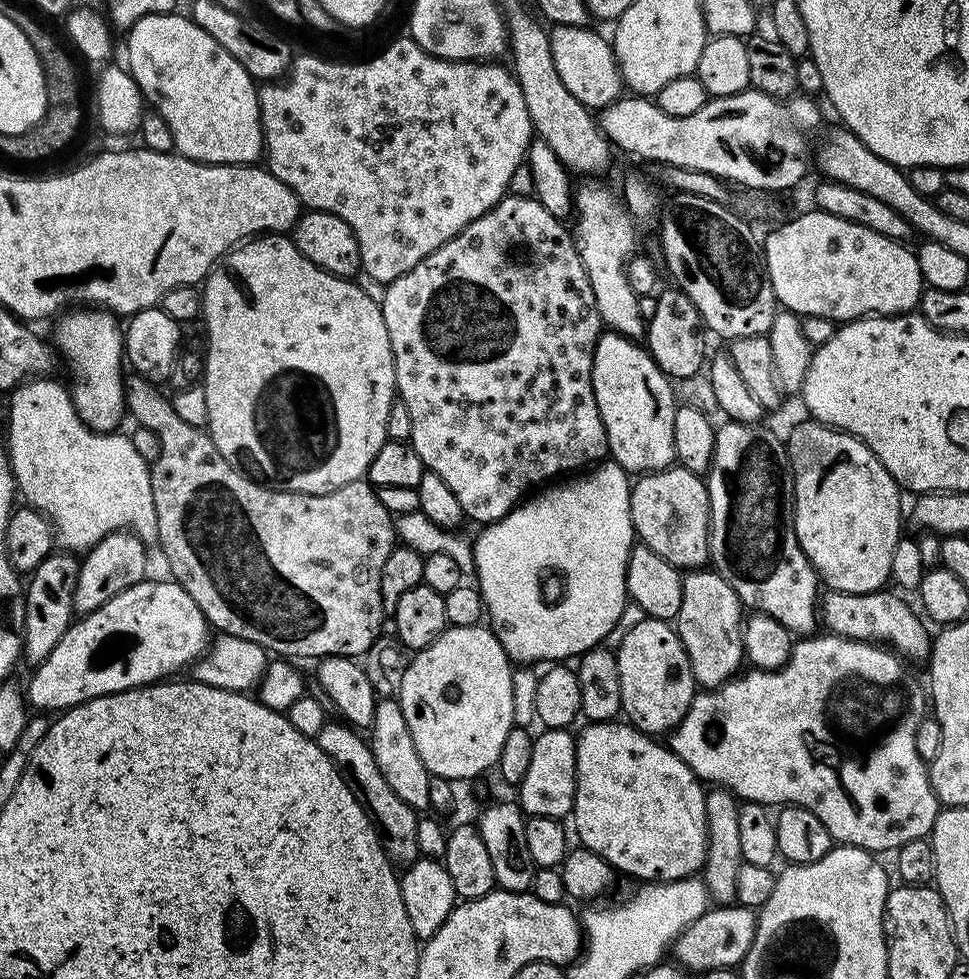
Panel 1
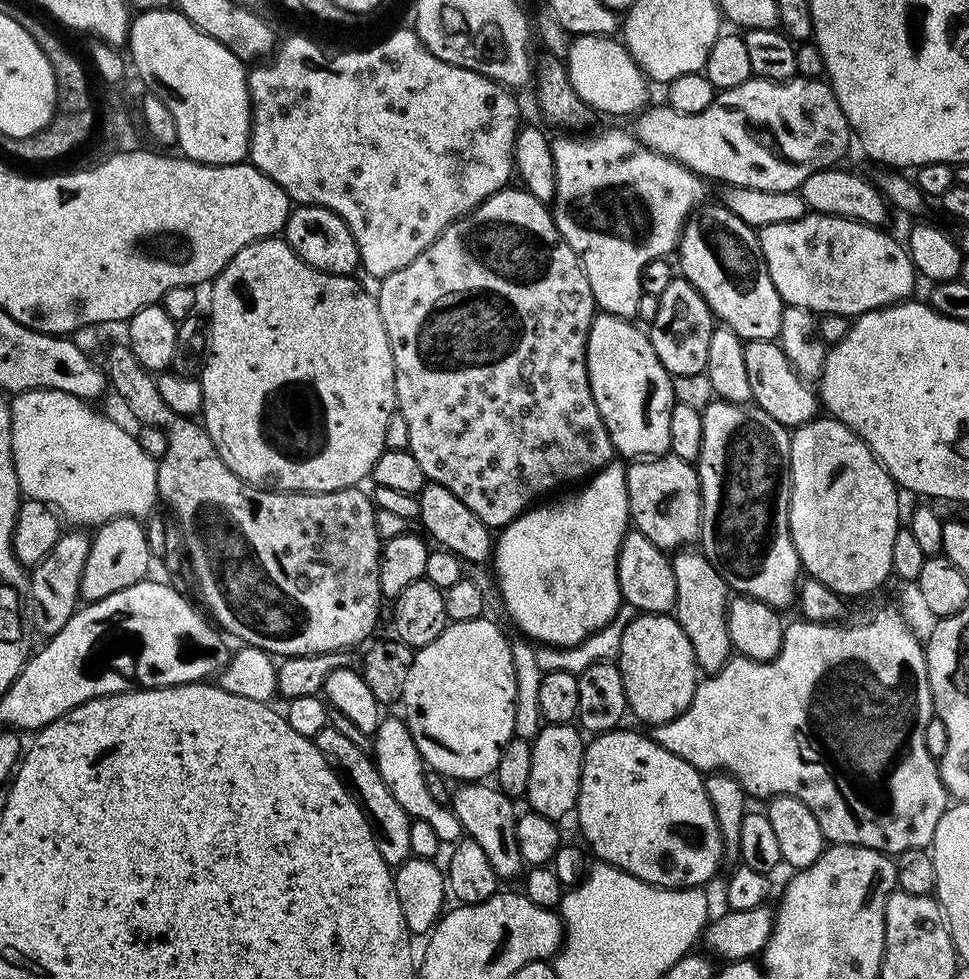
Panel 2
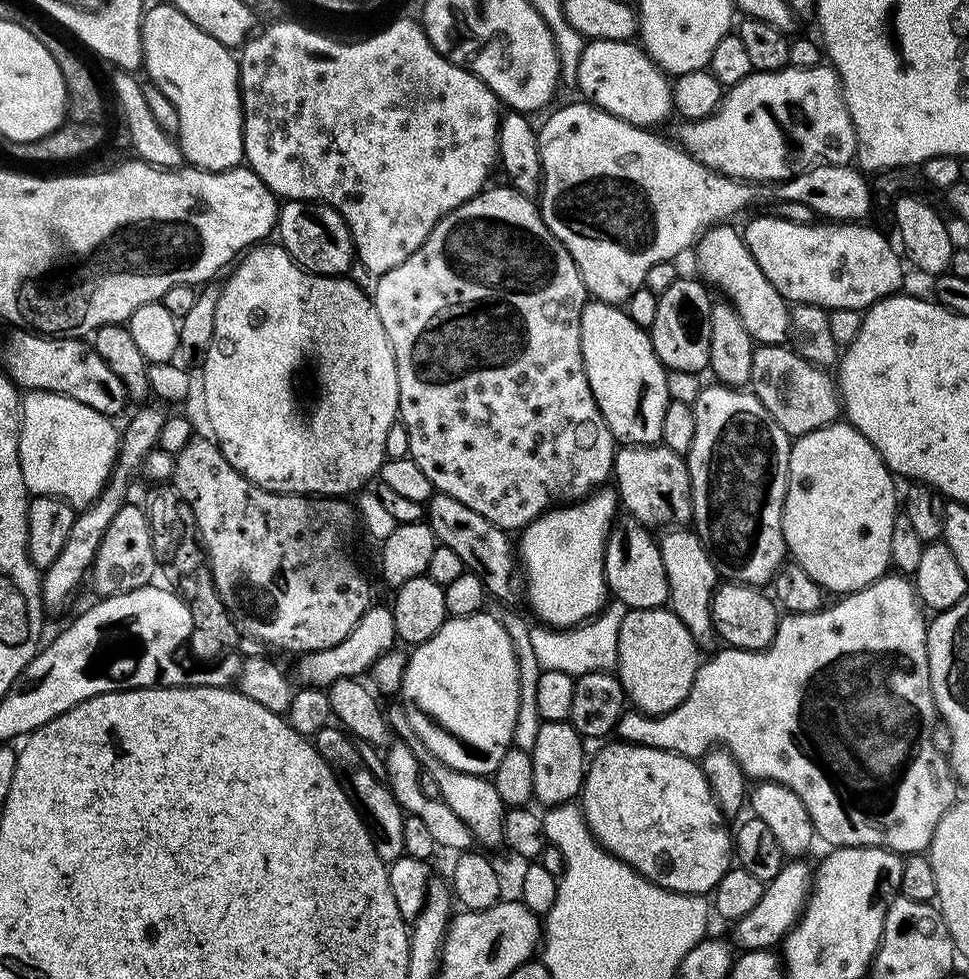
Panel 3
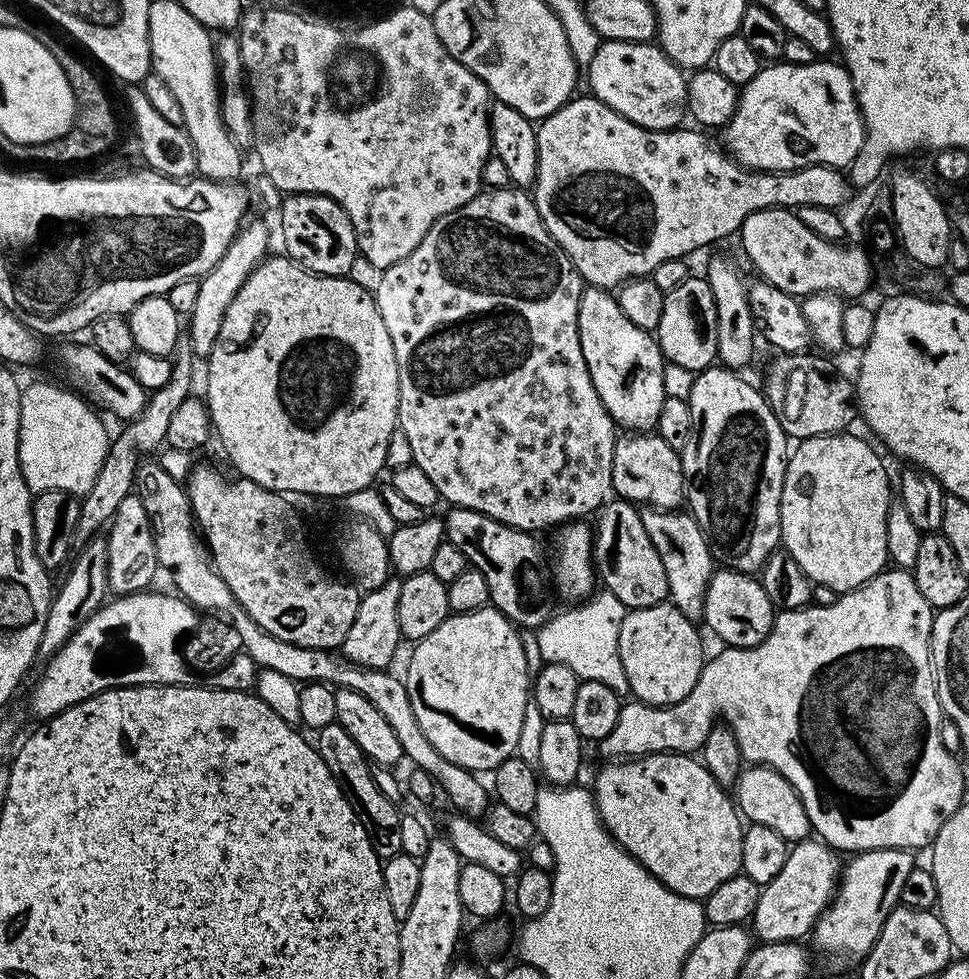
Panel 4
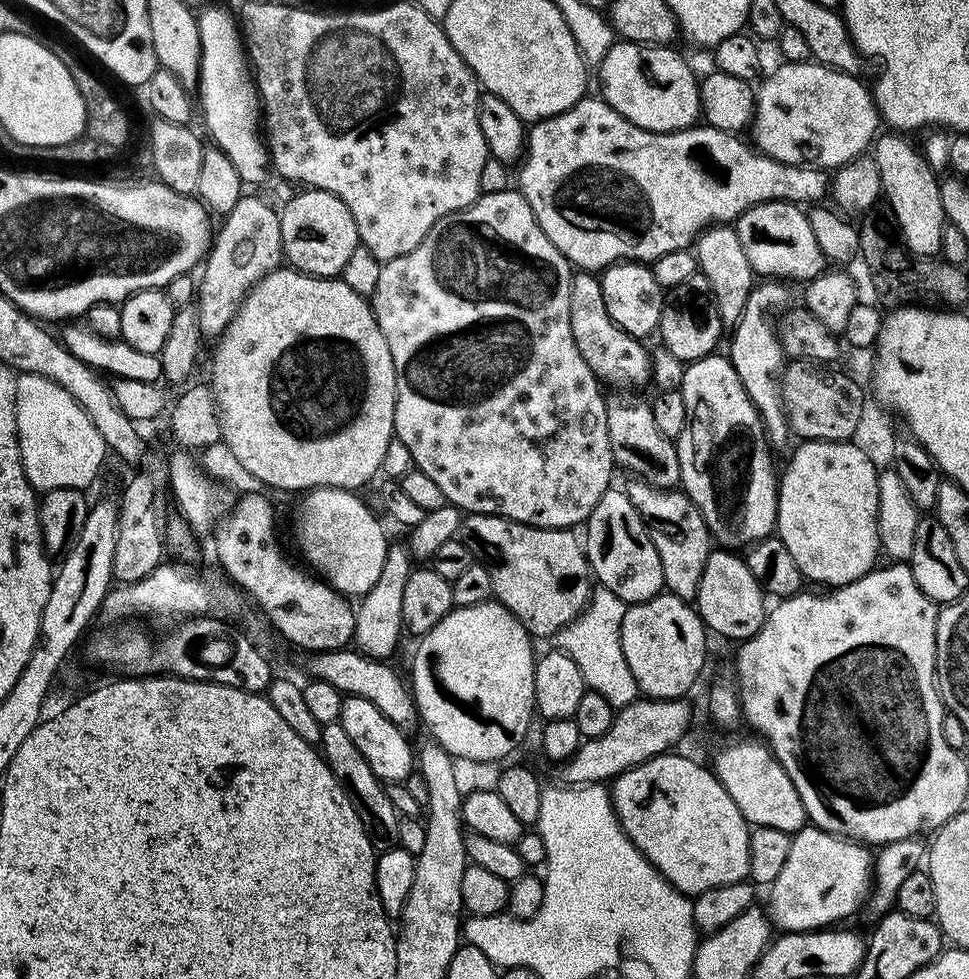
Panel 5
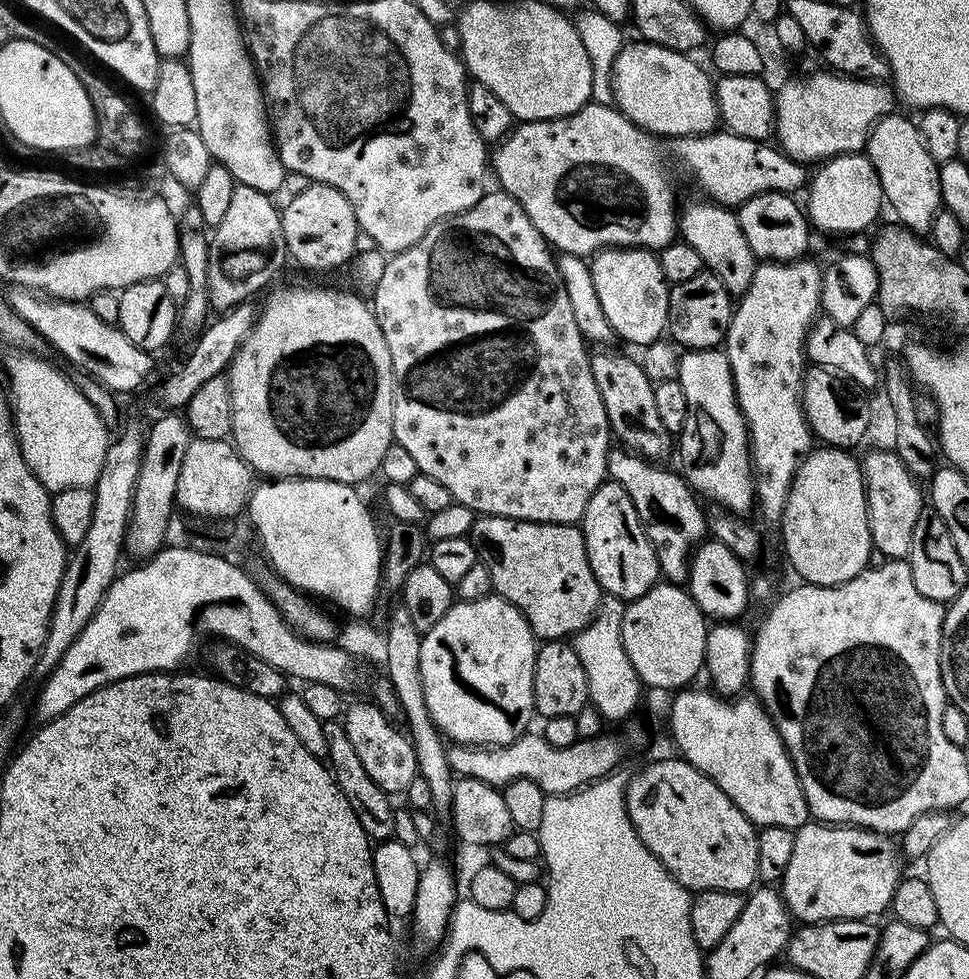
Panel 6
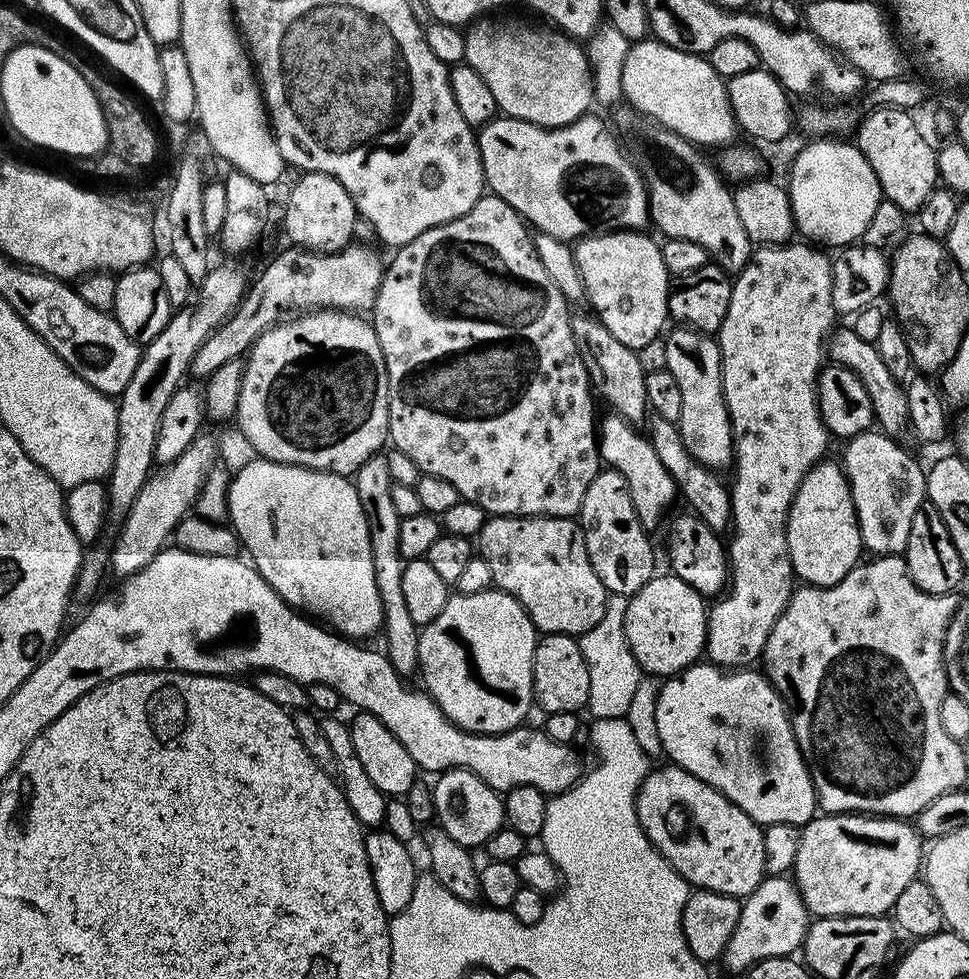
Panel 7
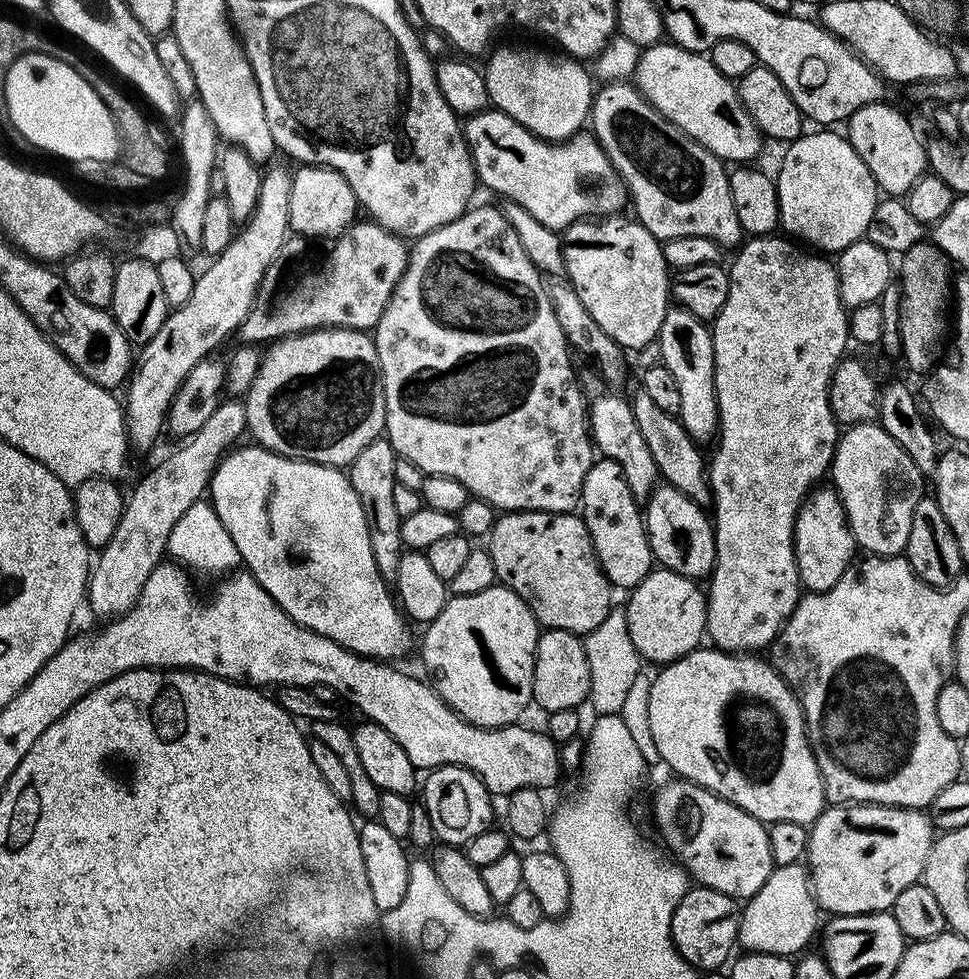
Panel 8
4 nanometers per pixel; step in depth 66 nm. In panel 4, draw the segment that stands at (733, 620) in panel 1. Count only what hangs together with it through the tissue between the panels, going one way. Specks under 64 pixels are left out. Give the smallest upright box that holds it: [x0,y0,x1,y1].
[640,506,714,622]

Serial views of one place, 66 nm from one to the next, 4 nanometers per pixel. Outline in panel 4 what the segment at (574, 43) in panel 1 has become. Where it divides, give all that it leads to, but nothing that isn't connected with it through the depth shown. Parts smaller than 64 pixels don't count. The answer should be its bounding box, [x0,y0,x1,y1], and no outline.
[586,40,688,132]

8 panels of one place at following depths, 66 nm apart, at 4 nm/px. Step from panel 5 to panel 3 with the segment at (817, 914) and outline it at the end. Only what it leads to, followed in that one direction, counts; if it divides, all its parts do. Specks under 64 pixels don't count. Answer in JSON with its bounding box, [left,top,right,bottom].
[731,858,814,952]

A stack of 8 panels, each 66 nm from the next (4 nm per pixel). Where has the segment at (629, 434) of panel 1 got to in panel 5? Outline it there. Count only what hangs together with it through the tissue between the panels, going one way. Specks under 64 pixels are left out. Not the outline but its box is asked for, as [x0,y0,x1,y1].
[570,271,652,388]

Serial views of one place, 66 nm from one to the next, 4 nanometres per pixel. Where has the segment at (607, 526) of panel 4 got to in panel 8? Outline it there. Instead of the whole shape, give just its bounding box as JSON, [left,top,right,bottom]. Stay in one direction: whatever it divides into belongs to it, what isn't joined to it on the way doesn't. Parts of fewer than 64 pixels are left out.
[579,458,654,589]

